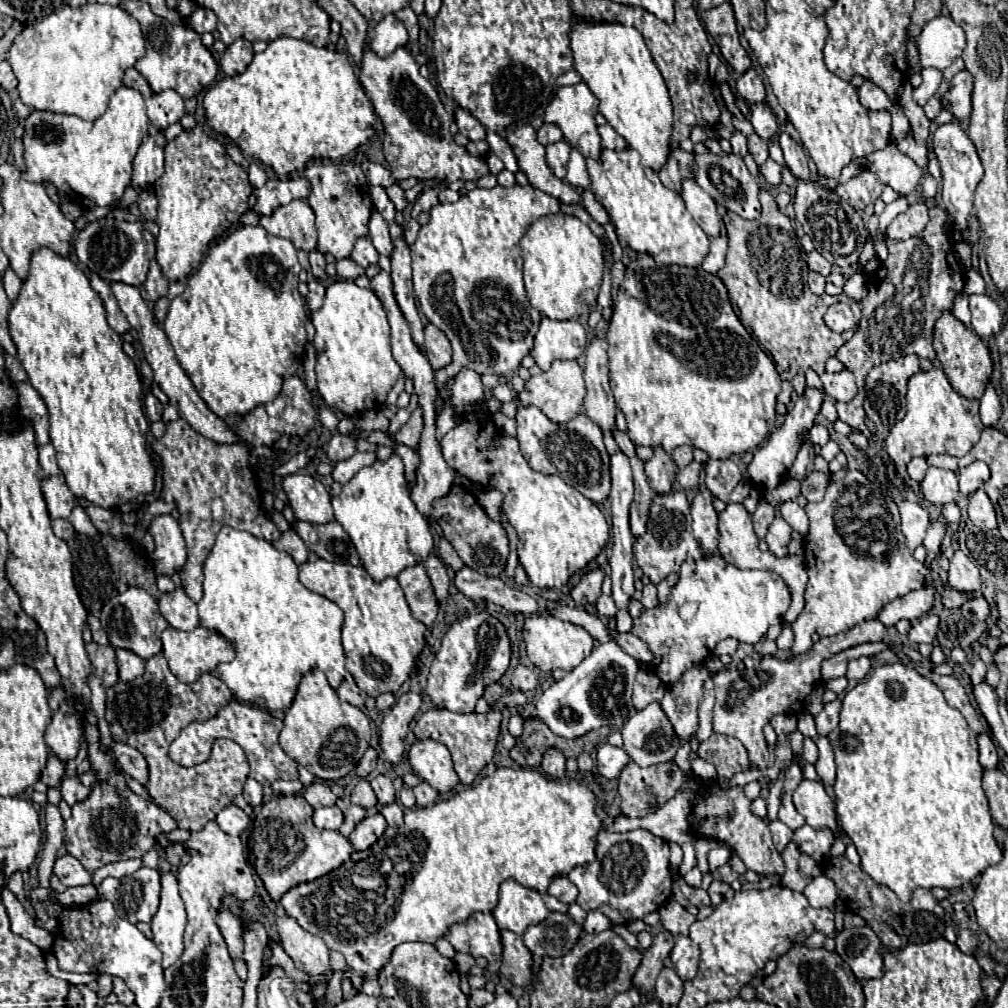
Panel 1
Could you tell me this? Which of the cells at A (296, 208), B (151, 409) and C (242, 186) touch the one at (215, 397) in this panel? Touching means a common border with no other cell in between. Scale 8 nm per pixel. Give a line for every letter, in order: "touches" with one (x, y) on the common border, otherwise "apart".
A: touches (279, 235)
B: apart
C: touches (208, 249)

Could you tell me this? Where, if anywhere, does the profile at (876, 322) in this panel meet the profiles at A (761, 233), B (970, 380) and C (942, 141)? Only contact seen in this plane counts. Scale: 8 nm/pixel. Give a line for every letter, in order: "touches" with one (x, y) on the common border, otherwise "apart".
A: touches (844, 342)
B: touches (932, 333)
C: touches (950, 222)

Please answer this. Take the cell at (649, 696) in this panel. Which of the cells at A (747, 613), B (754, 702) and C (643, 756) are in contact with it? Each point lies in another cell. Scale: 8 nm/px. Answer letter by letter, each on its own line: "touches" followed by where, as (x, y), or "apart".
A: touches (654, 675)
B: apart
C: touches (647, 705)

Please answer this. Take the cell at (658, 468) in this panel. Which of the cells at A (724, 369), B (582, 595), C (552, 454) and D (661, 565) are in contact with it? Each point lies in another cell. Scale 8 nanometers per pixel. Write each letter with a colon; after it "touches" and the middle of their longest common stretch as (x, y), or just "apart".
A: touches (662, 449)
B: apart
C: apart
D: touches (663, 493)

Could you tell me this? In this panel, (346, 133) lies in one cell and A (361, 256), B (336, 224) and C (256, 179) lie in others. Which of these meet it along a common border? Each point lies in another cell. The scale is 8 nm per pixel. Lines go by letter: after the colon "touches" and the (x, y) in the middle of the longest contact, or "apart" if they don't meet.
A: apart
B: touches (323, 159)
C: touches (259, 162)

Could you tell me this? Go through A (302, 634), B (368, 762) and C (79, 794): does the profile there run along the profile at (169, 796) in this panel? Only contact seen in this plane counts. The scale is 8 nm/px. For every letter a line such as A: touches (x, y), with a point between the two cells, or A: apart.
A: touches (224, 683)
B: apart
C: apart

